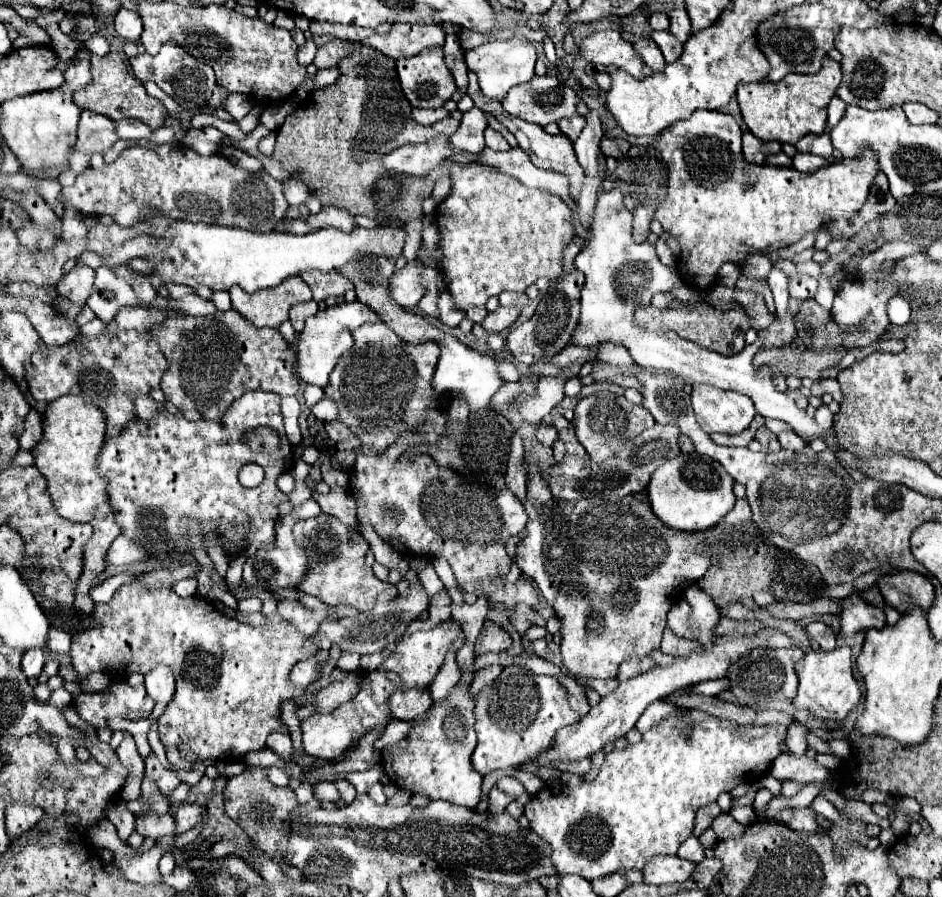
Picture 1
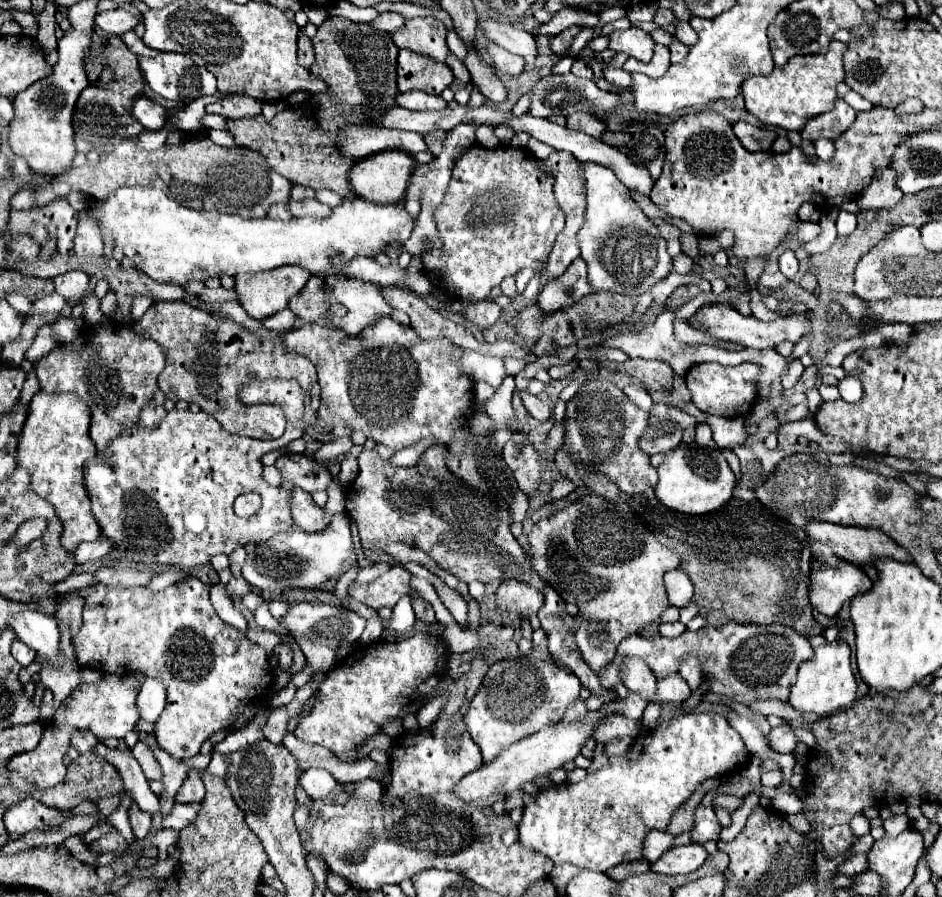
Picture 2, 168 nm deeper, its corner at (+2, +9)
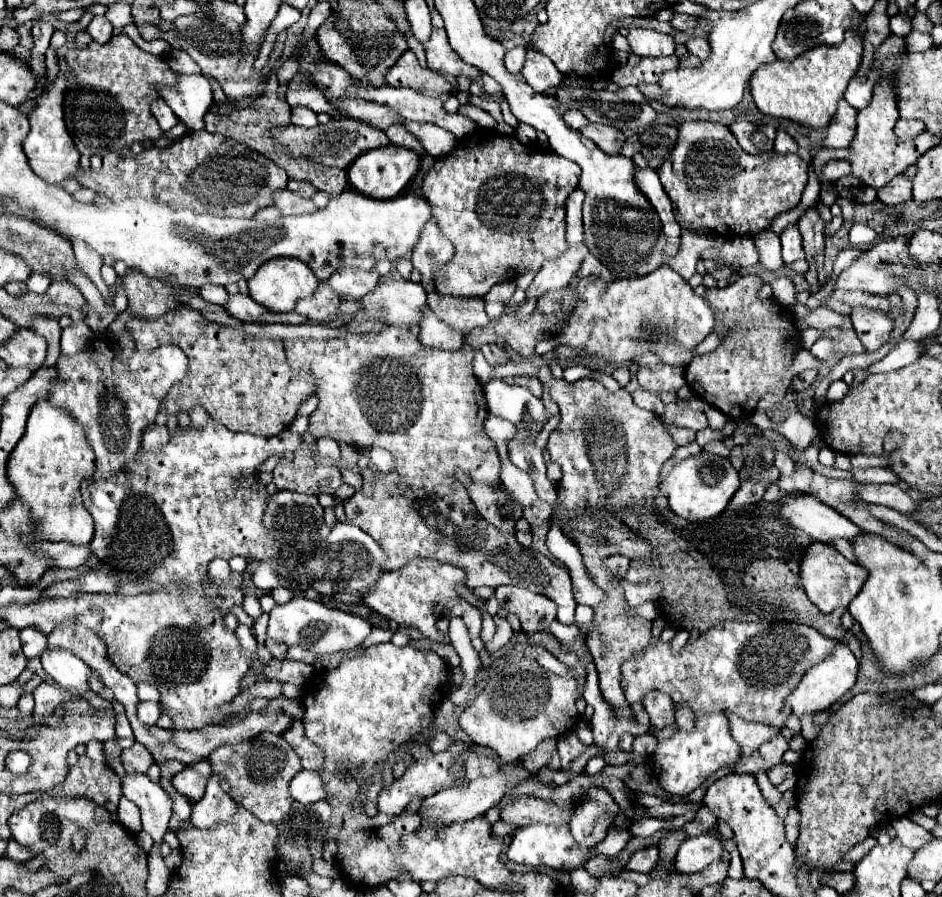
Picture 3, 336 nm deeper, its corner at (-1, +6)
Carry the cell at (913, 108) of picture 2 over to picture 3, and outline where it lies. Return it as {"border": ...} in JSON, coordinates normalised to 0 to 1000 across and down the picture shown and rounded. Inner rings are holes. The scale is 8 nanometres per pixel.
{"border":[[[954,133],[950,139],[950,151],[956,155],[965,155],[969,151],[976,151],[978,146],[982,146],[982,139],[980,139],[980,135],[971,135],[971,133],[967,133],[967,135]]]}

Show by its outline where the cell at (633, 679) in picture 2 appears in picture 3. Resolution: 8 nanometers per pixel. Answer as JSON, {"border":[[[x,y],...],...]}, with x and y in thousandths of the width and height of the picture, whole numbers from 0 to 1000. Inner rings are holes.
{"border":[[[685,773],[683,777],[683,788],[685,793],[689,795],[689,802],[691,802],[691,808],[704,813],[704,810],[710,810],[717,806],[717,788],[714,788],[714,781],[712,777],[708,777],[706,773]]]}

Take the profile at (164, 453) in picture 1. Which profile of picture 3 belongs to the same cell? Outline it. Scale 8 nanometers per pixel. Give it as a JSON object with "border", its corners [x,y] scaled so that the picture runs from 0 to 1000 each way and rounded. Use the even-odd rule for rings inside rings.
{"border":[[[222,467],[218,476],[190,474],[182,483],[179,494],[171,496],[167,503],[148,501],[148,505],[143,505],[143,509],[116,536],[94,536],[94,559],[90,565],[101,581],[101,599],[97,603],[99,619],[124,637],[177,654],[215,648],[226,623],[243,625],[249,619],[283,623],[296,616],[294,603],[279,585],[286,550],[281,538],[273,536],[273,530],[275,521],[288,507],[313,503],[320,494],[320,485],[309,478],[294,487],[273,487],[264,483],[247,483],[226,467]]]}

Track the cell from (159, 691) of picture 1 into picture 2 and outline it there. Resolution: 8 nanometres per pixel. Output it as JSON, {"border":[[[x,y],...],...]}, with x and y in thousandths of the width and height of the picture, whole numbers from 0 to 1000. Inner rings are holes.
{"border":[[[155,756],[155,760],[151,763],[151,767],[146,771],[144,787],[146,787],[146,794],[149,794],[151,803],[166,805],[168,798],[170,798],[170,794],[176,787],[174,763],[168,760],[168,758],[163,758],[163,756]]]}

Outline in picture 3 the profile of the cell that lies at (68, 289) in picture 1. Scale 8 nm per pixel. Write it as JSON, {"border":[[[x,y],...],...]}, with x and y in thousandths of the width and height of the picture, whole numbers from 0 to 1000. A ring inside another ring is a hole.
{"border":[[[56,313],[54,320],[50,322],[50,331],[56,338],[73,340],[73,342],[80,342],[80,344],[86,344],[90,340],[90,333],[88,333],[86,324],[71,313]]]}

